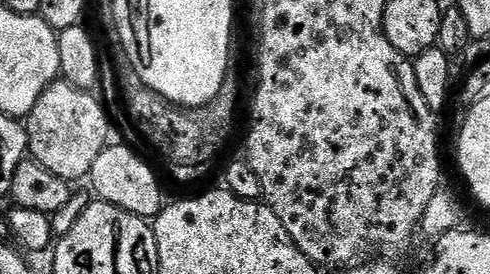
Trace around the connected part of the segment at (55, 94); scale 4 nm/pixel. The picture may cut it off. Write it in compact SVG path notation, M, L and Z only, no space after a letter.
M56 80L25 118L30 157L72 184L78 183L78 178L86 179L90 175L97 156L101 156L109 144L107 133L111 126L95 96L92 91L77 88L71 82Z

